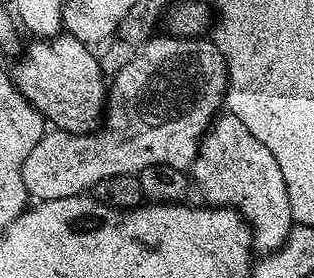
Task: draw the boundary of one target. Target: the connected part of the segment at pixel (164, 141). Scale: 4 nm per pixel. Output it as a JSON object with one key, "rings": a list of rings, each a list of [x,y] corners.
{"rings":[[[168,33],[157,37],[146,40],[131,61],[112,76],[101,131],[71,135],[68,131],[53,129],[27,153],[21,165],[21,177],[30,197],[44,201],[83,195],[92,192],[94,185],[107,177],[137,175],[151,165],[171,165],[180,171],[192,168],[201,139],[213,126],[225,102],[225,86],[229,83],[225,58],[205,37],[182,39]]]}

